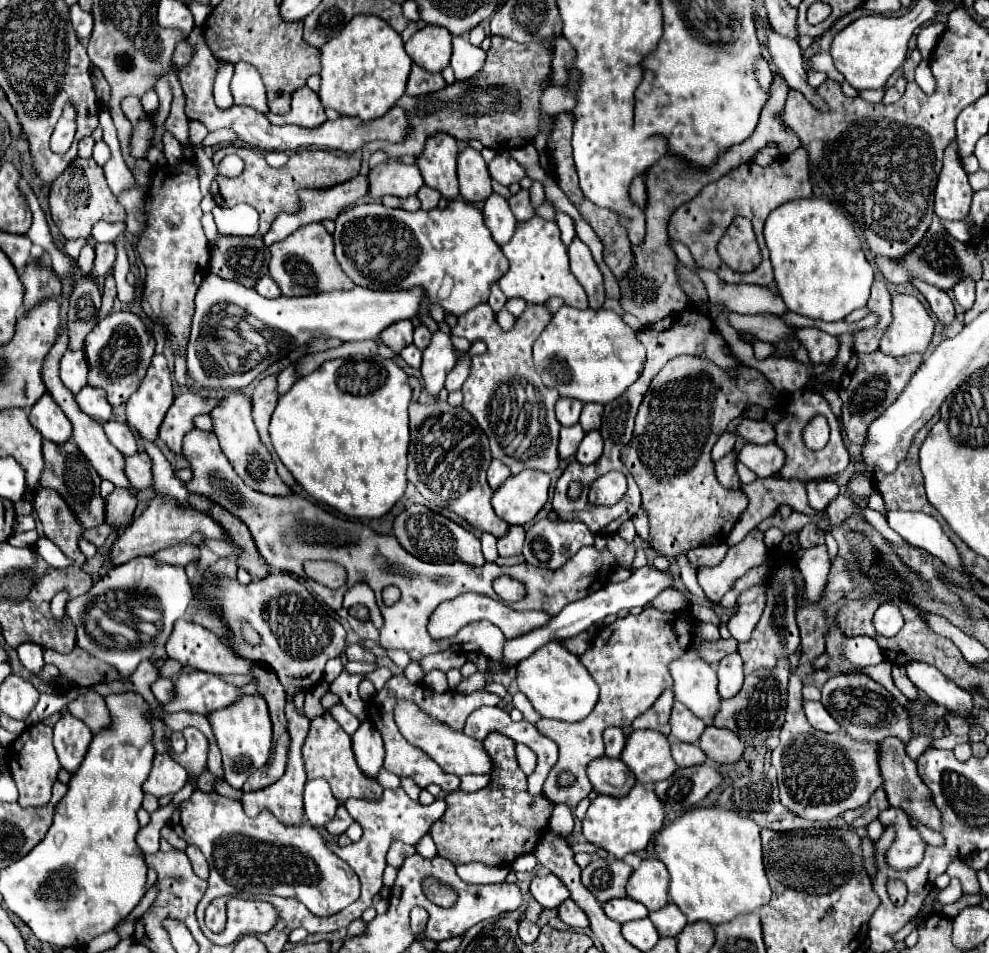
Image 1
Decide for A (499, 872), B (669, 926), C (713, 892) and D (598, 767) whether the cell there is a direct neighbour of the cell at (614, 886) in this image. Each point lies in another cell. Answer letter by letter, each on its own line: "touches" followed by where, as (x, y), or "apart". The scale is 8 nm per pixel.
A: apart
B: apart
C: apart
D: apart

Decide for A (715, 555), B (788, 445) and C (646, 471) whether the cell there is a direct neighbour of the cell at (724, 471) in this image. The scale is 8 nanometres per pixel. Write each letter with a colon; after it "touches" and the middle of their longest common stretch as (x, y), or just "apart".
A: apart
B: apart
C: touches (720, 482)

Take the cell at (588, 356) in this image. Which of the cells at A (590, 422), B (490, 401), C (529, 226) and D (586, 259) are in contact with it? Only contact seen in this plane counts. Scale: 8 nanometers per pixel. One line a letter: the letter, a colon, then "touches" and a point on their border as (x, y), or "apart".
A: touches (594, 402)
B: touches (533, 361)
C: touches (576, 307)
D: touches (595, 309)

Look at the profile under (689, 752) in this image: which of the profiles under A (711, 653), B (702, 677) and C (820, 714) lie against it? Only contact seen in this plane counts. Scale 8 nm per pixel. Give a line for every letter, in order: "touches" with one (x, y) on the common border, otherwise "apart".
A: apart
B: apart
C: apart

